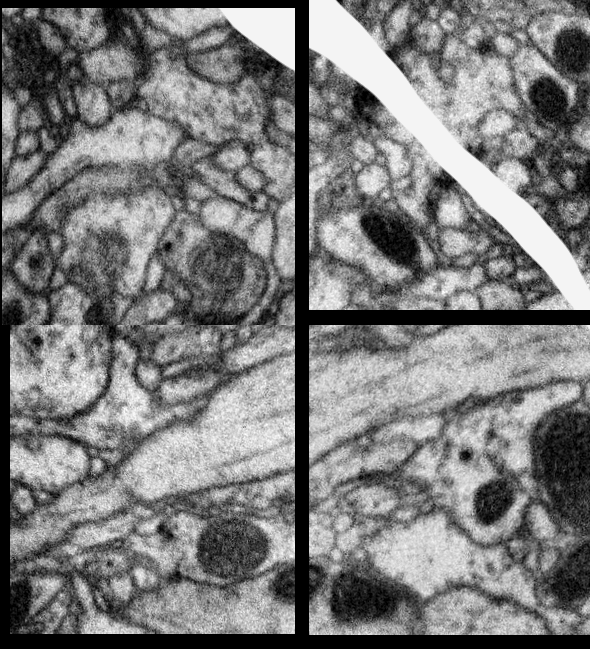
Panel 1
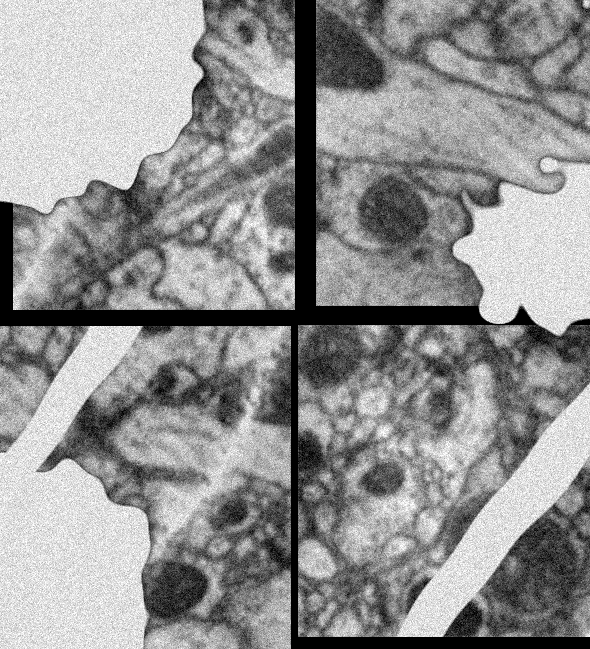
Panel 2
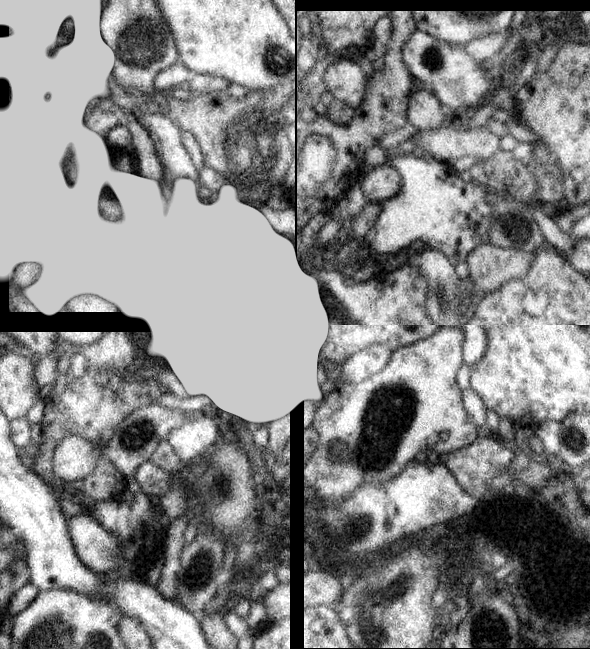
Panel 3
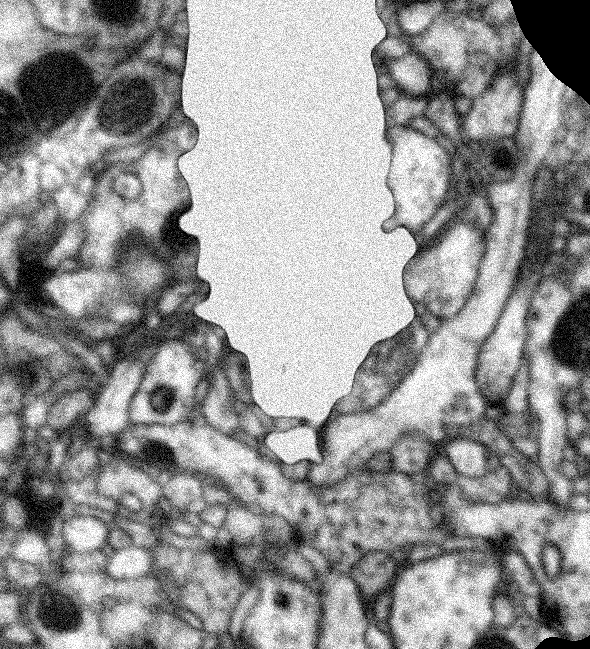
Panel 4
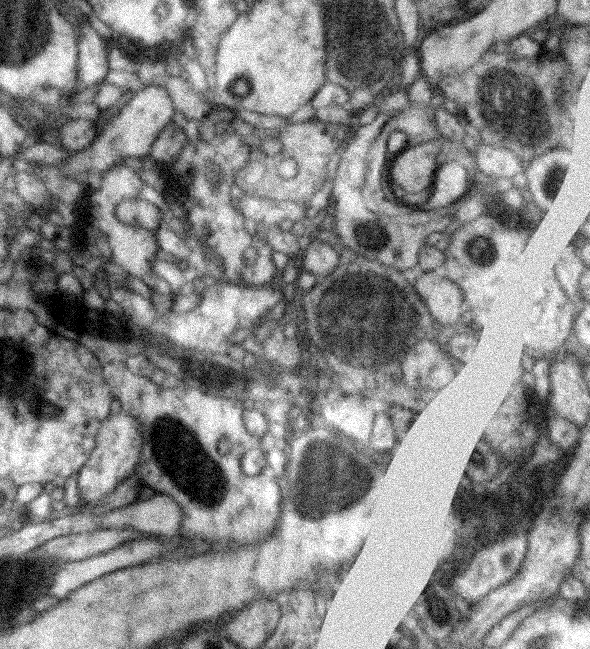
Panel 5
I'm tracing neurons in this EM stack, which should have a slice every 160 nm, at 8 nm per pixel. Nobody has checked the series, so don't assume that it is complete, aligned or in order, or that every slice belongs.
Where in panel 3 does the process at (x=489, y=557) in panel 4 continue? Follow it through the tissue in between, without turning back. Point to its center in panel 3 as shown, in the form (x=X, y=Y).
(x=223, y=15)

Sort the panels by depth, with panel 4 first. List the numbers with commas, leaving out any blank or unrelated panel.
4, 1, 2, 5, 3

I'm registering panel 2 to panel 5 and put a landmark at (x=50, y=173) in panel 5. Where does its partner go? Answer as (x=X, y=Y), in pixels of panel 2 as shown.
(x=247, y=30)

